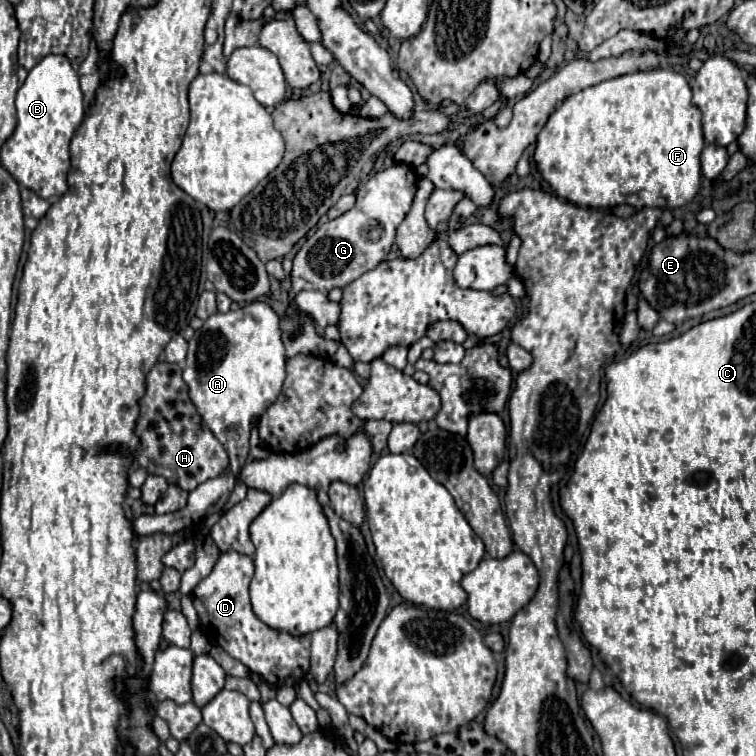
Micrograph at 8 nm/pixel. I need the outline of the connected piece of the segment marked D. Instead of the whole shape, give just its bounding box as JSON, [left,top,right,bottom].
[193,551,311,687]

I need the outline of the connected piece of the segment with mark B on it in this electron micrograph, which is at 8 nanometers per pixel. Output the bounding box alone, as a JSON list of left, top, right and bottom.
[1,55,85,199]

